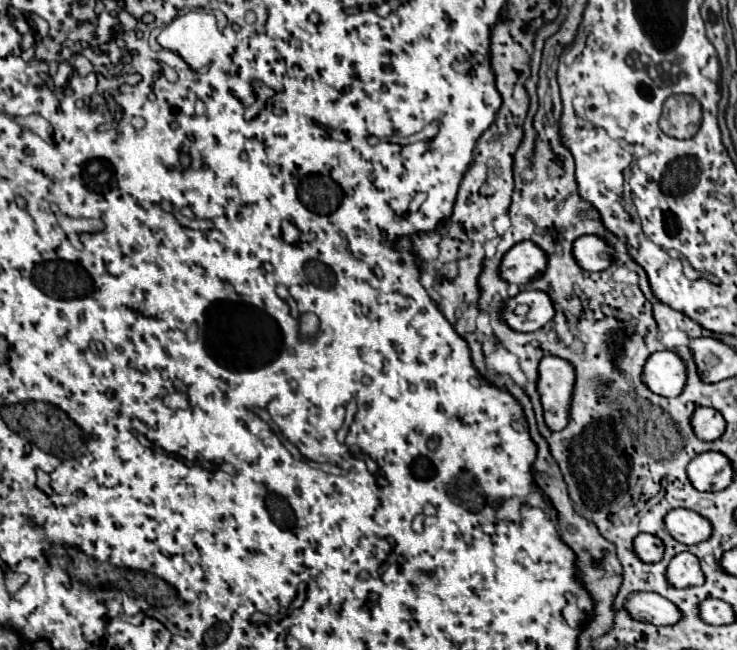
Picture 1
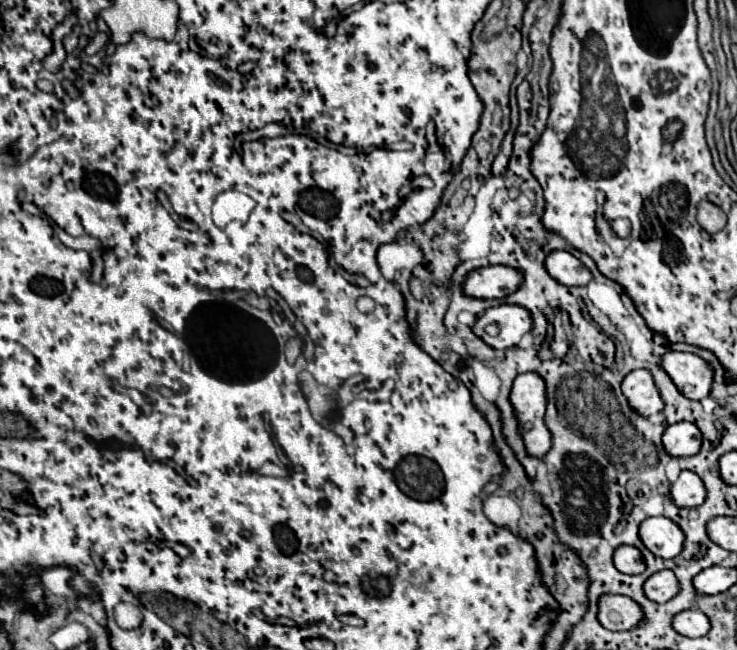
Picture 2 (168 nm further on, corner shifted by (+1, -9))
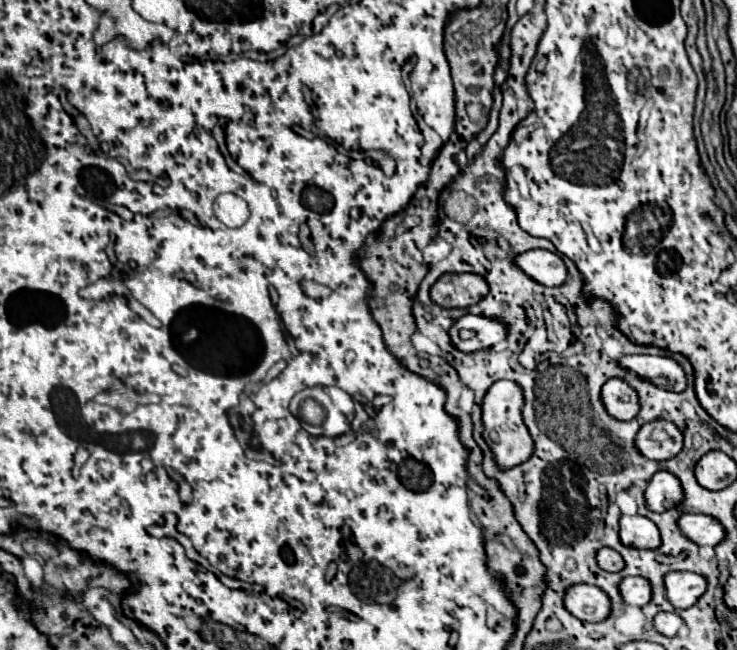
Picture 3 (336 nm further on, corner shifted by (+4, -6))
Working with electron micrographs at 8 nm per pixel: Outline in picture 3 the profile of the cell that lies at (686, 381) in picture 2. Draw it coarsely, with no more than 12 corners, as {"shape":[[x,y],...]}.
{"shape":[[632,354],[620,364],[672,392],[686,372],[670,356]]}

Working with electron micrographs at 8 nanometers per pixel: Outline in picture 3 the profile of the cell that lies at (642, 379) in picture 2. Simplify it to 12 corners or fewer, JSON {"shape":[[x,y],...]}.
{"shape":[[624,378],[602,386],[606,410],[618,420],[640,412],[638,392]]}

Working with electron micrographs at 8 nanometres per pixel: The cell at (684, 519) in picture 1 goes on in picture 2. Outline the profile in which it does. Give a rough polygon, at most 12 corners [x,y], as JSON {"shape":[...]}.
{"shape":[[647,517],[641,541],[657,557],[681,553],[683,531],[667,517]]}

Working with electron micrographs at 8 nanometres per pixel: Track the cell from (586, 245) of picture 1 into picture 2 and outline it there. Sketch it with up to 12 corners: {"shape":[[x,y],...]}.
{"shape":[[551,251],[545,269],[567,287],[593,279],[581,261],[567,251]]}

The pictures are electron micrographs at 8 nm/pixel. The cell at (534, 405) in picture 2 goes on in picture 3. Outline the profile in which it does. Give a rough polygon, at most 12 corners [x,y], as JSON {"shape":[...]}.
{"shape":[[498,380],[484,396],[484,438],[500,468],[532,458],[524,390]]}

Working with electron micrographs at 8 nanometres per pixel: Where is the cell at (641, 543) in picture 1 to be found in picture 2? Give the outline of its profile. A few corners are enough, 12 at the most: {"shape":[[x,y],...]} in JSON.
{"shape":[[631,545],[617,547],[613,565],[625,575],[645,571],[641,553]]}

